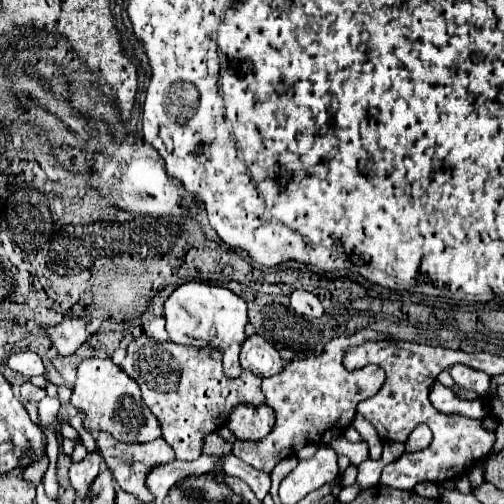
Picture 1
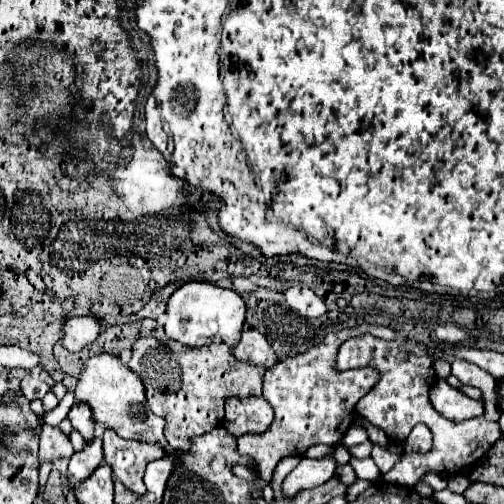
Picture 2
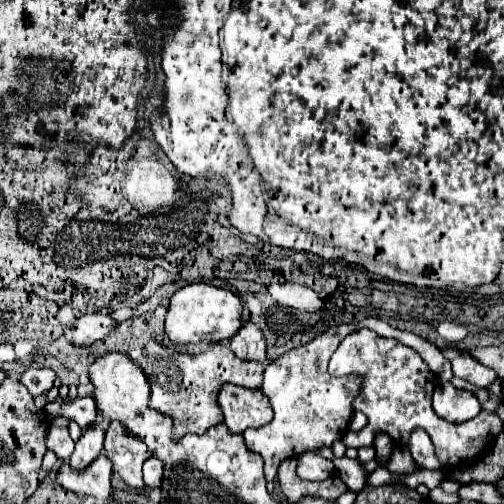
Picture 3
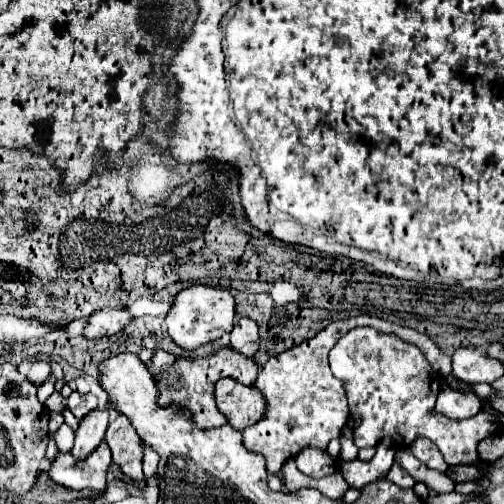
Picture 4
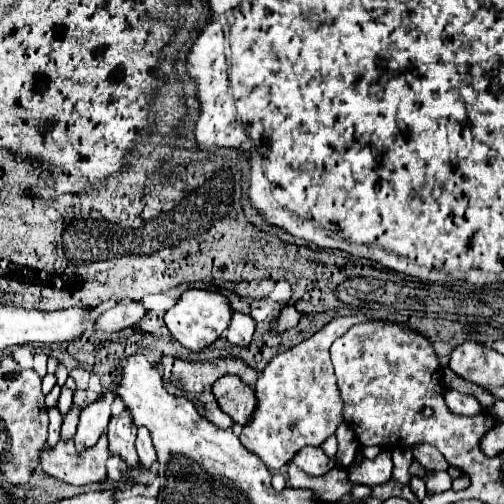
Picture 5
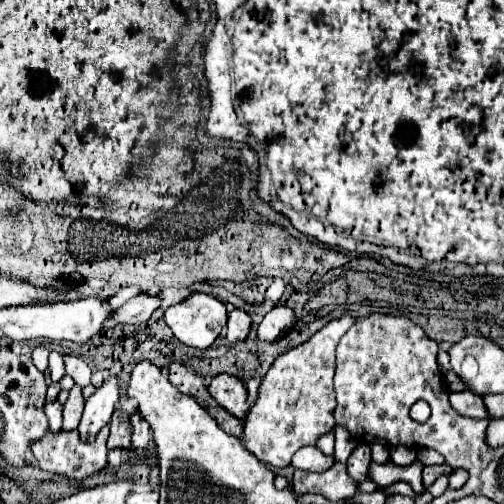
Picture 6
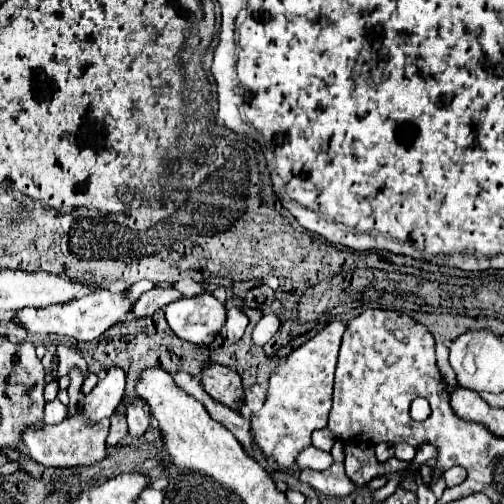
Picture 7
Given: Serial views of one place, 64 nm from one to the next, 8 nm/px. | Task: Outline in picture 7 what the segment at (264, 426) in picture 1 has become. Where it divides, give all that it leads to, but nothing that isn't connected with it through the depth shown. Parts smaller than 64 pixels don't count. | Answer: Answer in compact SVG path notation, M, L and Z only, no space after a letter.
M210 364L202 372L202 386L216 402L222 402L224 406L228 406L236 412L240 410L244 390L242 390L242 380L240 380L238 372L226 368L226 366Z

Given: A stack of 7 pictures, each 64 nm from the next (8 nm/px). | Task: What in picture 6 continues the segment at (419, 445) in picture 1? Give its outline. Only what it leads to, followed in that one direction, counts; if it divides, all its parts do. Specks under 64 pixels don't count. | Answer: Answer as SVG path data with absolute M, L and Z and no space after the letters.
M422 448L422 450L418 452L418 458L422 460L424 466L428 466L428 464L444 464L444 458L442 458L438 452L430 450L430 448Z

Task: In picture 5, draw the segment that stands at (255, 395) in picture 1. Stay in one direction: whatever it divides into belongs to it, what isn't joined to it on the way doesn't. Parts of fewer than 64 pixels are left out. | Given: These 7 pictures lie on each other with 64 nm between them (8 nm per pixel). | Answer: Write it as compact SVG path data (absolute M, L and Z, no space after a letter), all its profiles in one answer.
M162 356L160 360L160 366L162 366L162 380L164 380L164 388L168 392L172 392L174 396L180 396L180 398L188 398L192 400L194 408L200 412L200 416L204 416L206 420L210 420L212 424L220 426L220 428L232 428L234 422L220 410L214 394L212 394L212 384L222 378L224 374L234 374L238 376L248 386L254 386L258 380L258 372L254 368L250 368L244 360L240 358L218 358L214 362L186 362L186 360L180 360L180 358L172 358L172 356Z

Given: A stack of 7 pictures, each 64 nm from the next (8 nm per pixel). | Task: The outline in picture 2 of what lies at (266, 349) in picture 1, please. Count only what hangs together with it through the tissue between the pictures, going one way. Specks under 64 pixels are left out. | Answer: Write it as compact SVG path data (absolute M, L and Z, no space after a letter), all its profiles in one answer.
M254 328L242 332L242 338L240 338L238 346L234 348L234 356L240 362L252 364L252 366L262 366L266 370L278 362L268 340Z

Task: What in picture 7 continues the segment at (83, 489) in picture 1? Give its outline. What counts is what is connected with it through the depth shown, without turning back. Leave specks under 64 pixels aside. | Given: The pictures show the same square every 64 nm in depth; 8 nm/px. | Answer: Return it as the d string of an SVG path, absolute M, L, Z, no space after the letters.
M110 368L106 376L98 382L98 386L86 396L84 402L84 418L86 424L96 424L102 418L110 418L116 406L122 402L126 384L126 374L120 368Z

